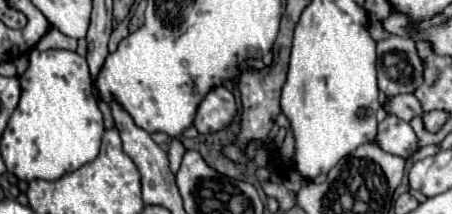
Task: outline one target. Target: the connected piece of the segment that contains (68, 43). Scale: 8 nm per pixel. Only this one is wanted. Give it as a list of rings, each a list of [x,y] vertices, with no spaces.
[[[50,28],[48,34],[38,42],[38,50],[50,50],[50,48],[64,48],[64,50],[76,50],[78,46],[78,40],[76,38],[70,38],[70,36],[64,36],[60,30],[56,28]]]

